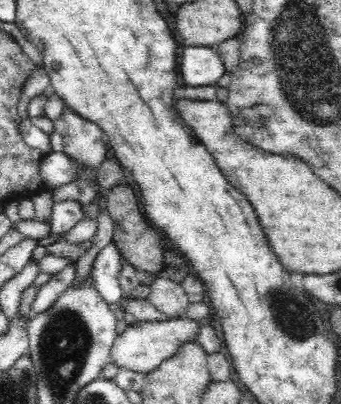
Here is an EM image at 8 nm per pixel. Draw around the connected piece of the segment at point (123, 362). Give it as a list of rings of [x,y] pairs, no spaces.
[[[186,317],[156,322],[137,322],[128,326],[117,336],[112,346],[112,362],[121,369],[148,373],[155,370],[165,359],[171,358],[185,342],[194,341],[201,330],[202,322],[207,320],[189,320]]]

